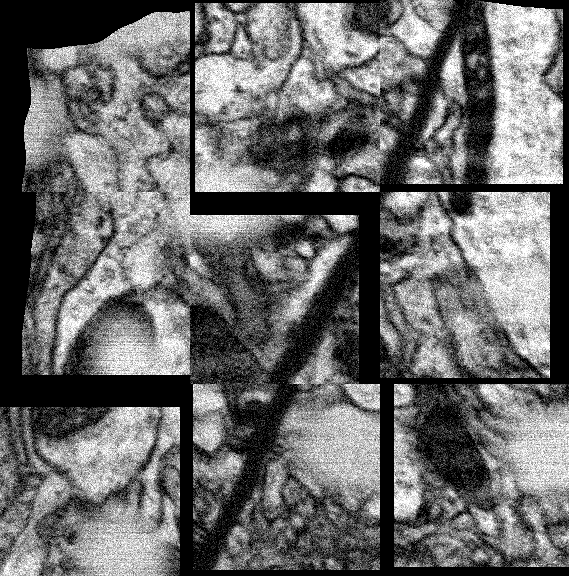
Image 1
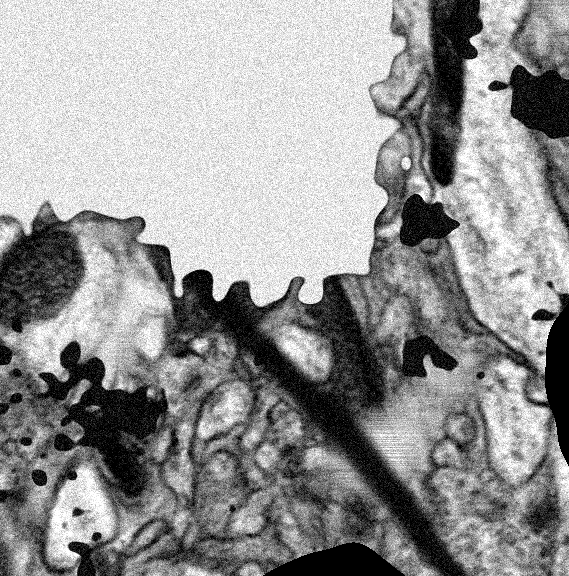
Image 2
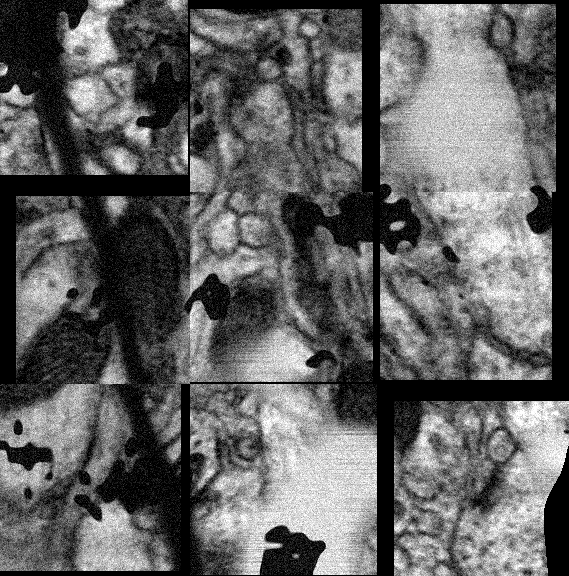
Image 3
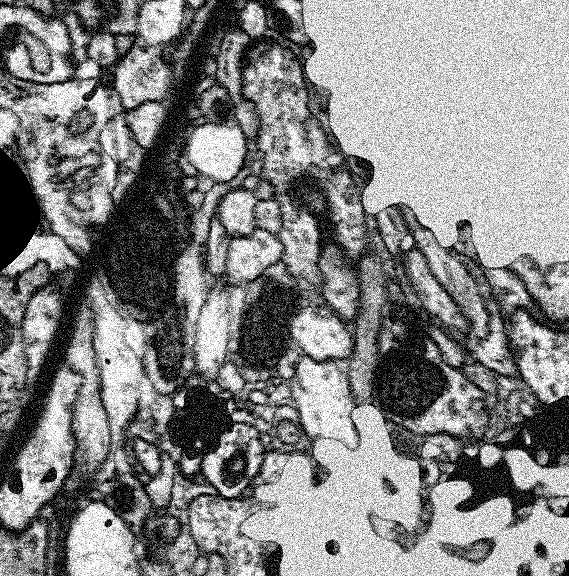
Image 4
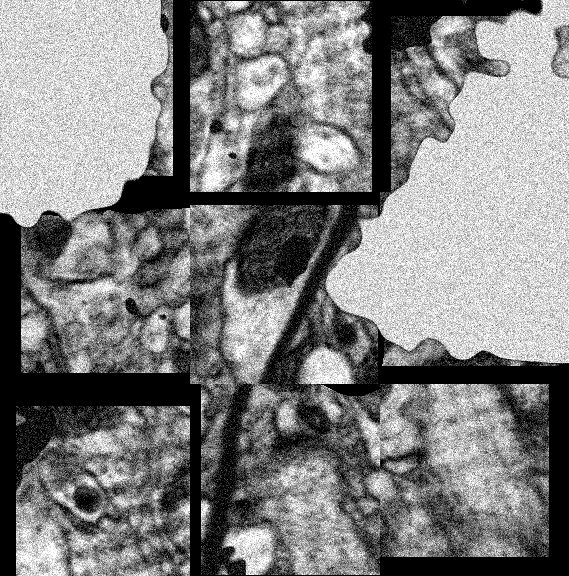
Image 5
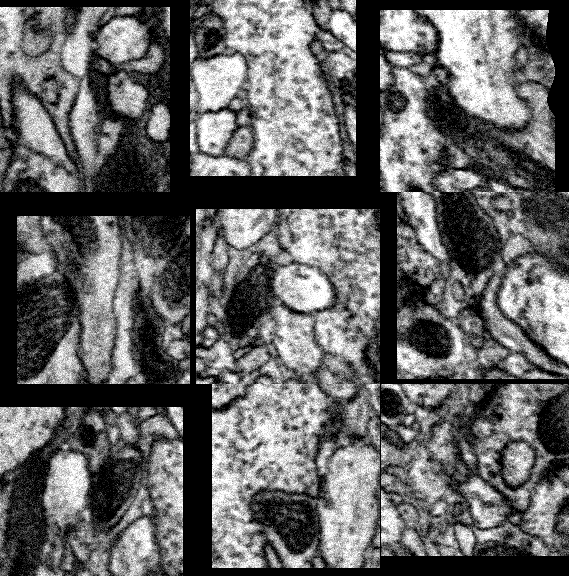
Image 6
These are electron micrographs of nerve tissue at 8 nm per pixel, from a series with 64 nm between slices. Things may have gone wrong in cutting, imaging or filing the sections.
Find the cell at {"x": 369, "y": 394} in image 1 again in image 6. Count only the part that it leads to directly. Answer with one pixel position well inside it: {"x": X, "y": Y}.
{"x": 302, "y": 289}

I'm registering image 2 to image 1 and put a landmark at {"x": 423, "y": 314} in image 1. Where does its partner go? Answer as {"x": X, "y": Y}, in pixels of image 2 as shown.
{"x": 392, "y": 280}

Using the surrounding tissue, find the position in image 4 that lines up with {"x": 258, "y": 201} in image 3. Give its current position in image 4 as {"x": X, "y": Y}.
{"x": 275, "y": 184}

